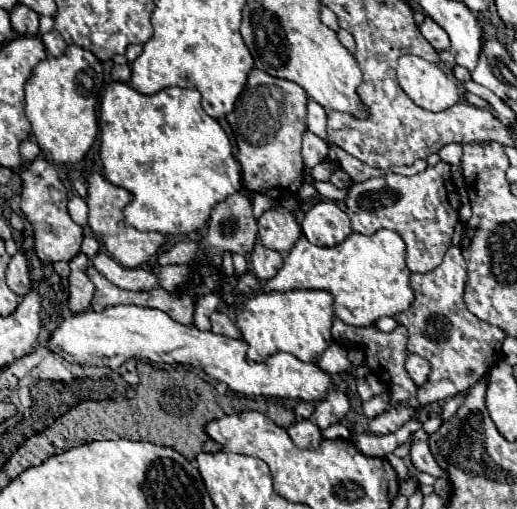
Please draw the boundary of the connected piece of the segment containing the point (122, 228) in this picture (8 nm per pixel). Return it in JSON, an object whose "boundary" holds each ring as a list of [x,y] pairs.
{"boundary":[[[93,173],[87,179],[87,207],[89,207],[89,217],[87,217],[87,227],[103,241],[105,249],[113,259],[117,259],[125,267],[137,267],[145,265],[149,259],[153,259],[159,249],[165,245],[165,235],[161,233],[141,233],[133,227],[127,227],[121,215],[121,209],[131,201],[131,193],[123,187],[117,187],[109,183],[103,175]]]}

